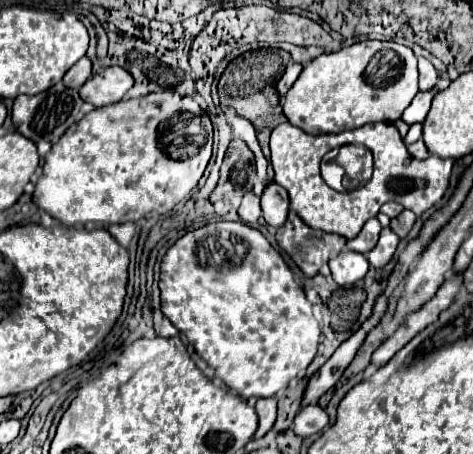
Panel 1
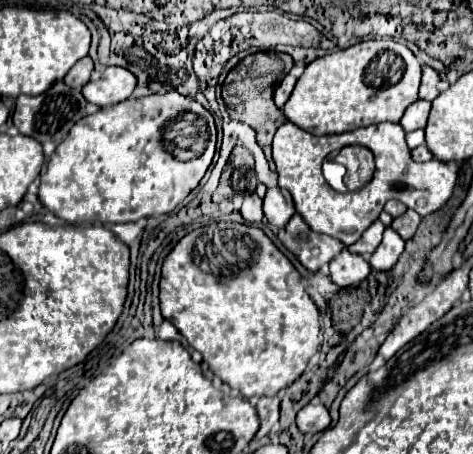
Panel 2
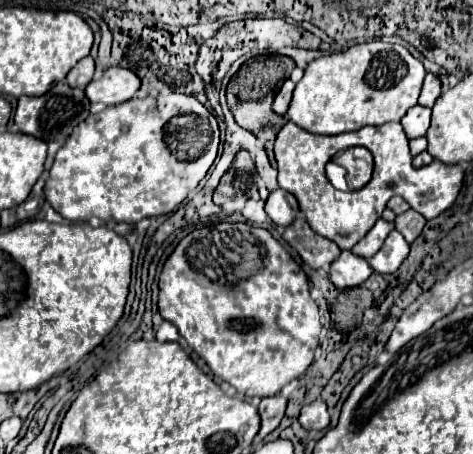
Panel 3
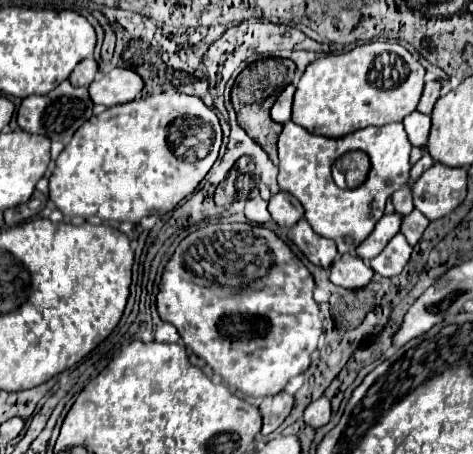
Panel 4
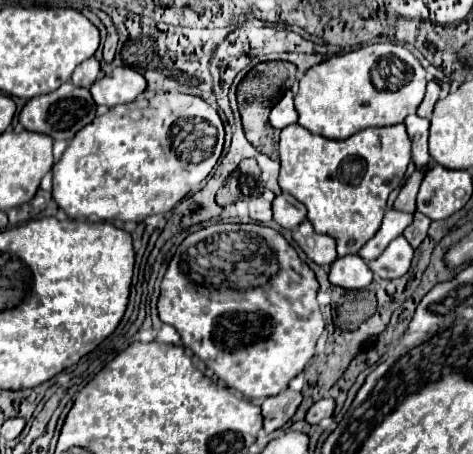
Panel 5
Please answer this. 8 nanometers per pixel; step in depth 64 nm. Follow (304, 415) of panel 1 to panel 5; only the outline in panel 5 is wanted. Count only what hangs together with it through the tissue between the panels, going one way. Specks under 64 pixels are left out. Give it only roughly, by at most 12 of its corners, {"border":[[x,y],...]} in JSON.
{"border":[[330,396],[310,406],[304,420],[318,424],[334,412],[334,400]]}

